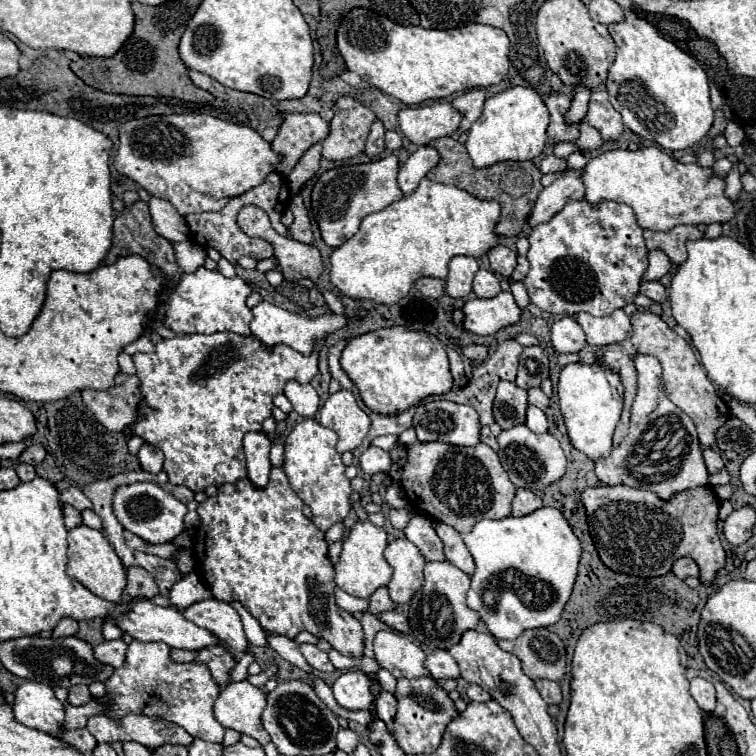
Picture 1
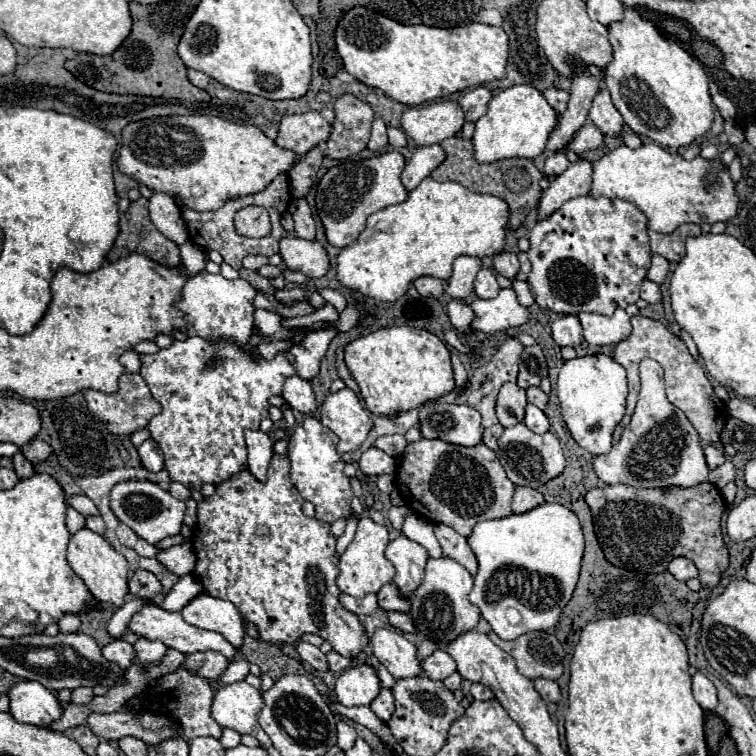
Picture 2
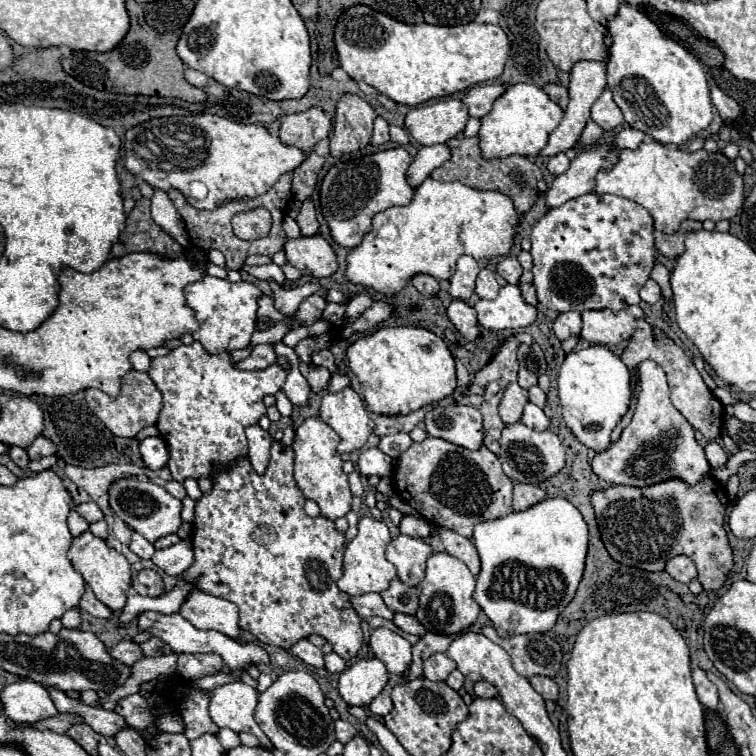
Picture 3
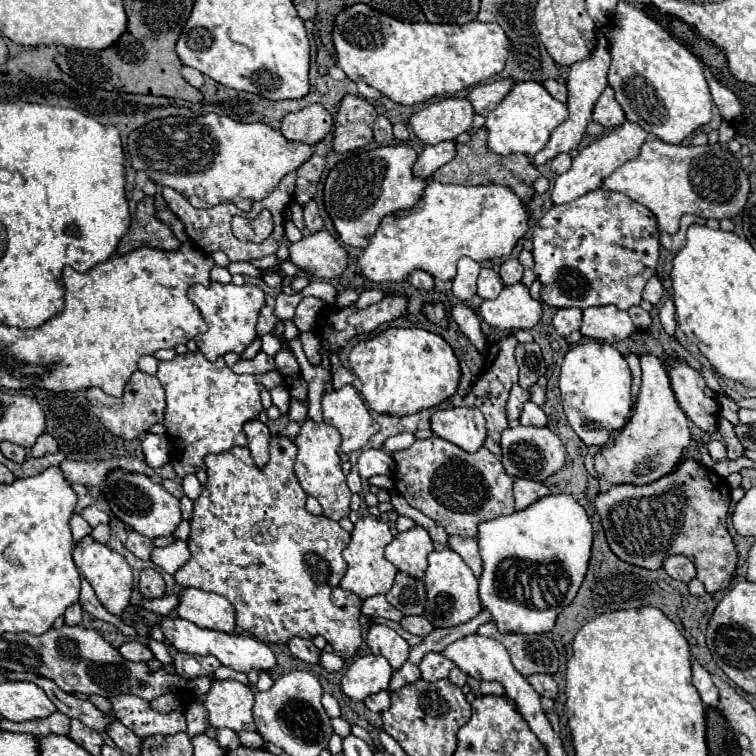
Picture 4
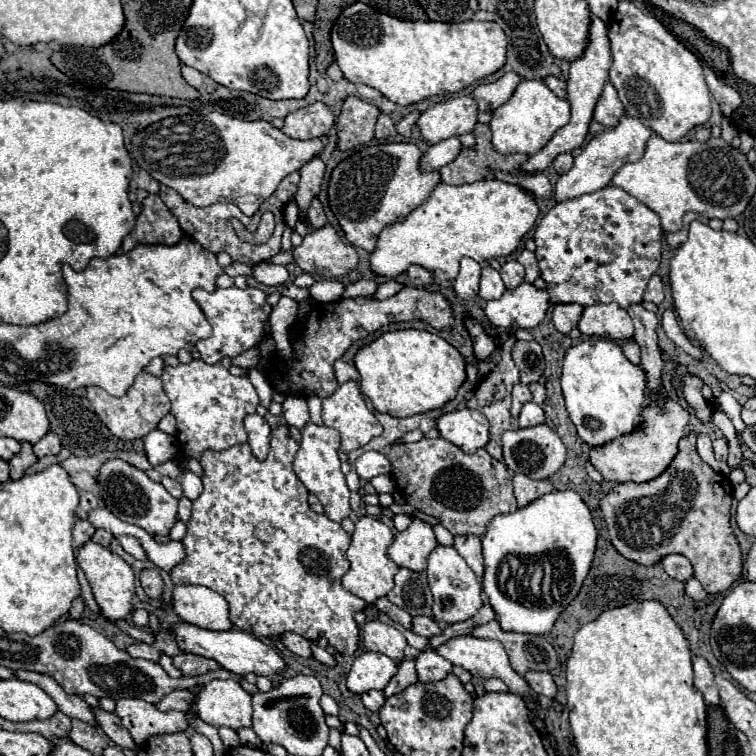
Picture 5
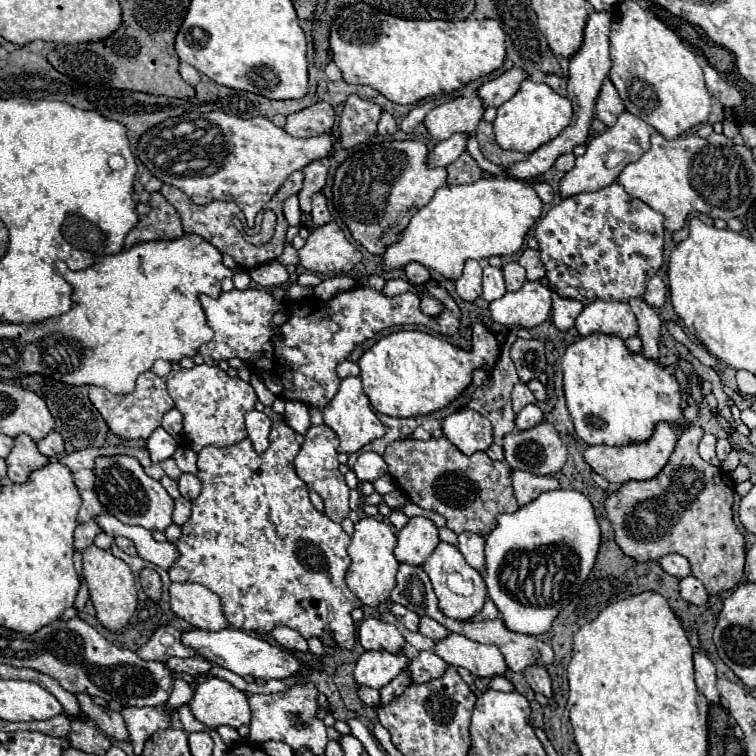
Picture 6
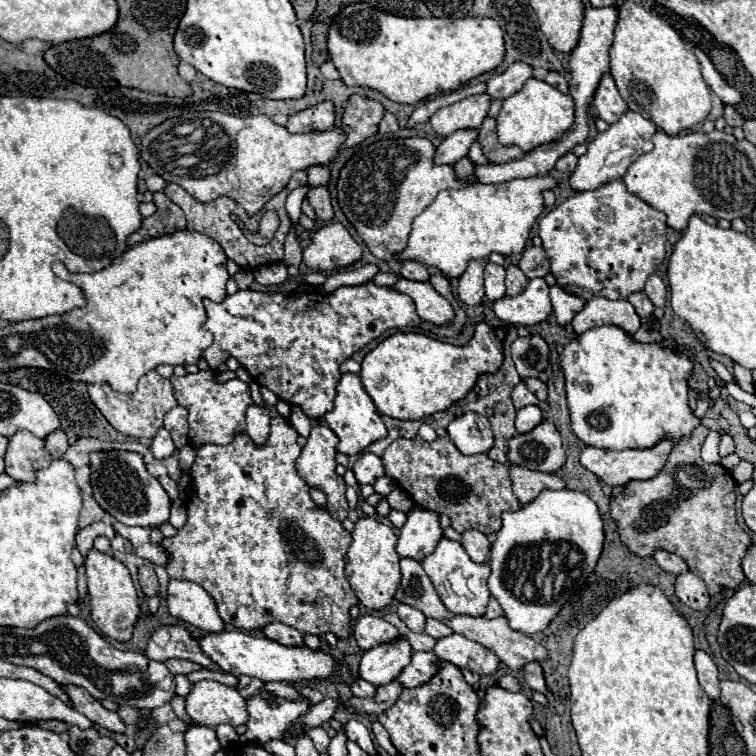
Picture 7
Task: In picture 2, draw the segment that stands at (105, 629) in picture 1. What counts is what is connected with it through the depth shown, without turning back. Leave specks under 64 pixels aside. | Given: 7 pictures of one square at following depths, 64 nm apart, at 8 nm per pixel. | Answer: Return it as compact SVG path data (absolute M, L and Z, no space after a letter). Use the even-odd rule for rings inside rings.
M130 598L124 606L120 606L120 608L114 612L114 616L108 620L108 634L110 634L110 638L114 638L114 640L122 638L124 630L128 628L128 622L130 622L132 614L138 612L144 604L154 604L154 602L142 600L142 598Z

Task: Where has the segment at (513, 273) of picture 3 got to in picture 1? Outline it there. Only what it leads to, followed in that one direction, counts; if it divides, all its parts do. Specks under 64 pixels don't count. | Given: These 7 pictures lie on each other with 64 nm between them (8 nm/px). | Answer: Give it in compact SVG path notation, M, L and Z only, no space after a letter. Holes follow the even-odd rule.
M496 244L494 248L488 250L488 260L490 260L490 268L496 274L510 278L510 274L514 272L514 266L516 266L516 252L510 250L508 246Z

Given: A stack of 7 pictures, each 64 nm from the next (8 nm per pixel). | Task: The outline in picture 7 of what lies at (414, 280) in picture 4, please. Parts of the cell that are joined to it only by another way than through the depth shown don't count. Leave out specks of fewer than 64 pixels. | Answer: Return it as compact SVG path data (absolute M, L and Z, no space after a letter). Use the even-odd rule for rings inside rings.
M408 260L408 262L404 262L400 272L402 272L404 278L408 278L408 280L416 280L416 282L426 282L426 280L430 278L426 266L420 264L420 262L416 262L416 260Z

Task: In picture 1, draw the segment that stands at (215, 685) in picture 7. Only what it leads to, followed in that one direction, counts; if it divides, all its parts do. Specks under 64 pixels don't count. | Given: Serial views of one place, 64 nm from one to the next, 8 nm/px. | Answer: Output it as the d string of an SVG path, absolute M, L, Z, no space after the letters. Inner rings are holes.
M242 680L242 682L230 682L220 692L214 704L214 716L224 728L248 734L264 746L270 742L270 736L260 722L264 708L266 708L264 690L252 686L248 680Z

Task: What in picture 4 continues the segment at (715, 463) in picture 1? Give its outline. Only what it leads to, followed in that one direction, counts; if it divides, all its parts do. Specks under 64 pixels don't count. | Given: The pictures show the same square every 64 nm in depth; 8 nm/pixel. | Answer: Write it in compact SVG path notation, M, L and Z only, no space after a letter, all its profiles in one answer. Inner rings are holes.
M712 440L712 442L708 442L708 444L706 444L706 448L708 448L710 458L712 458L714 462L722 462L722 460L726 460L726 446L724 446L722 442Z

